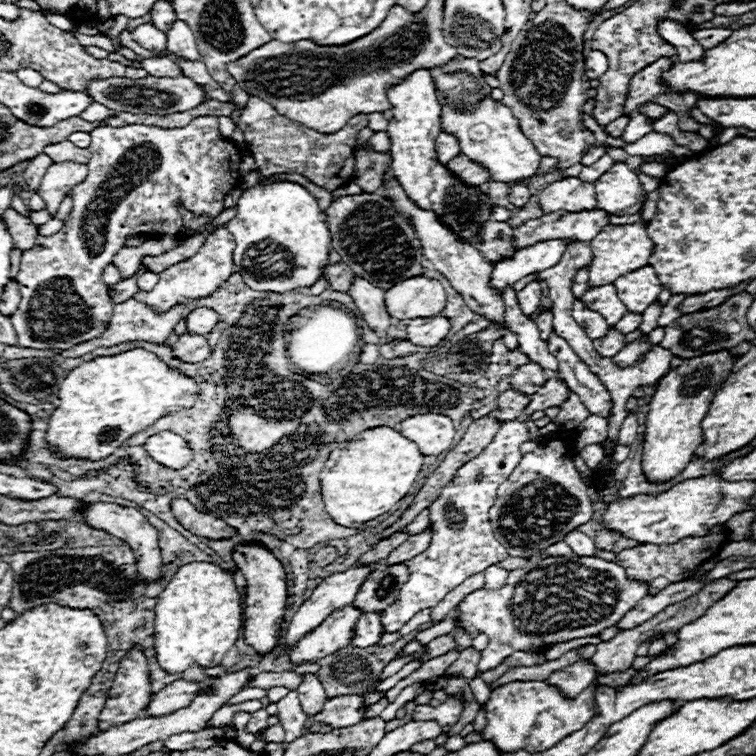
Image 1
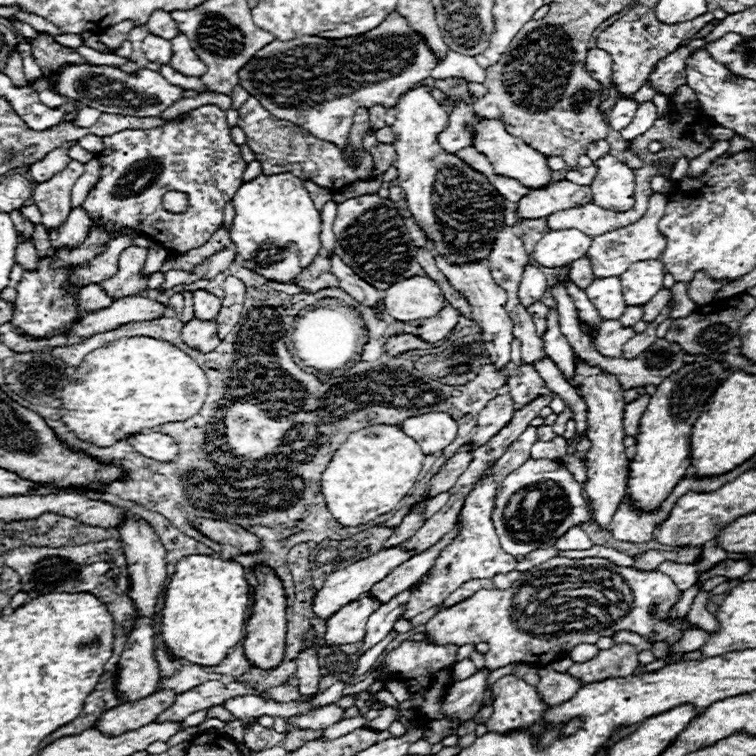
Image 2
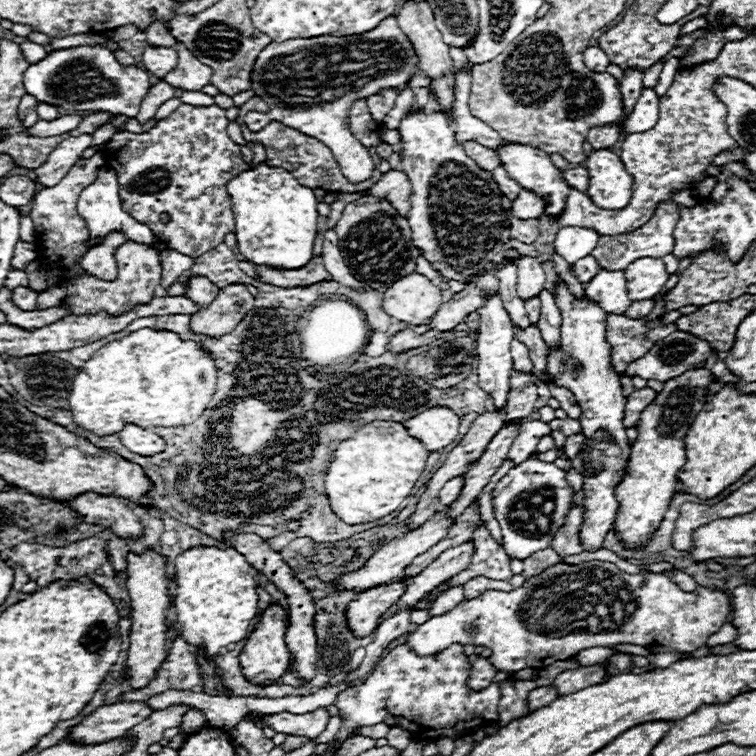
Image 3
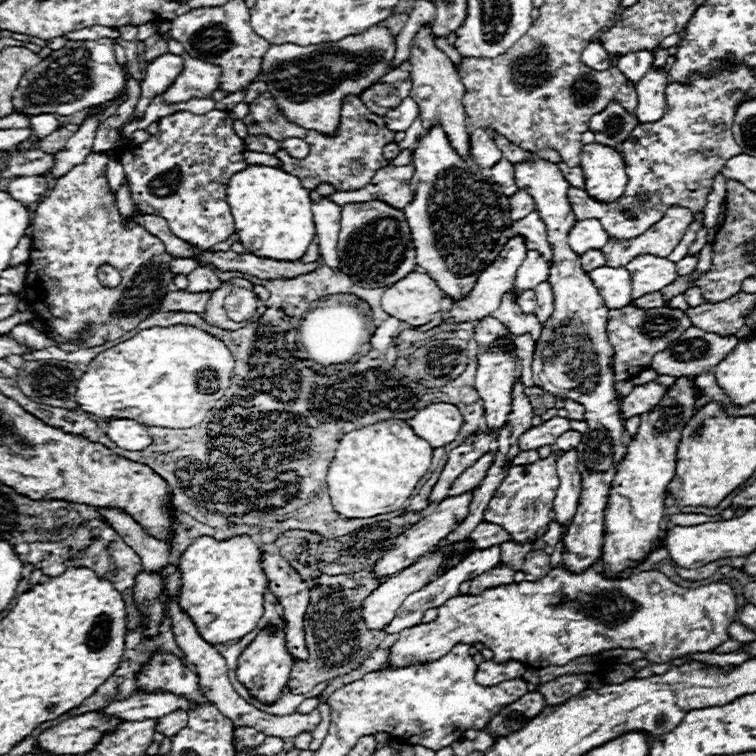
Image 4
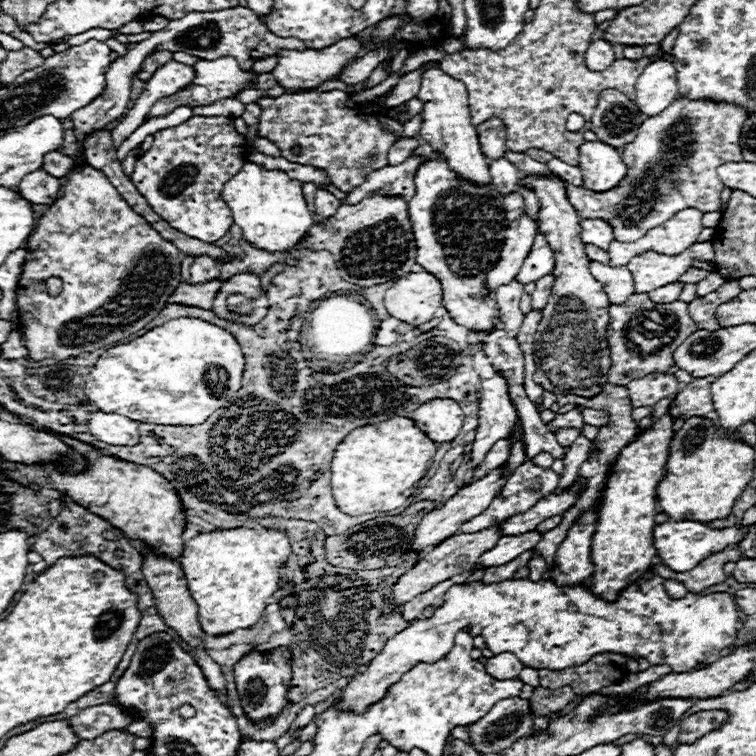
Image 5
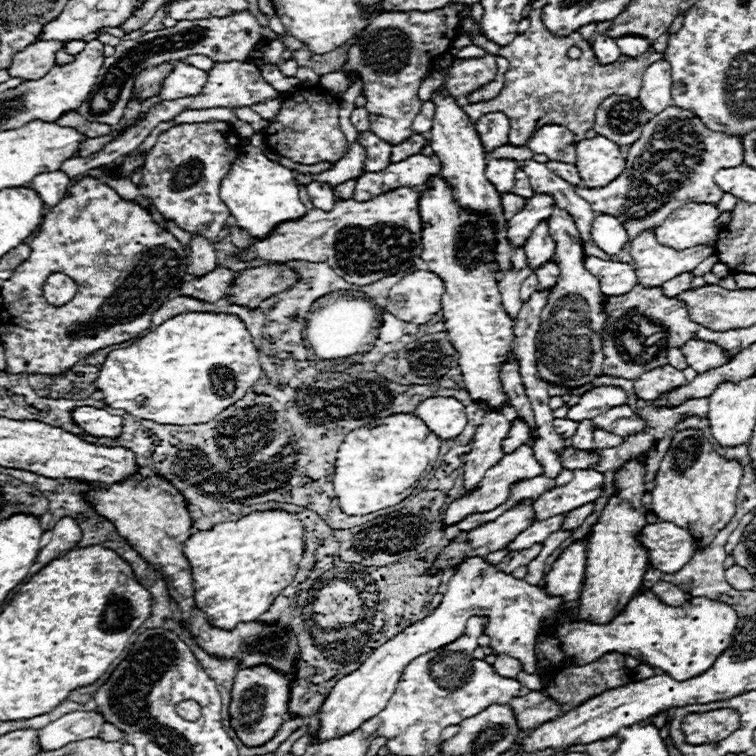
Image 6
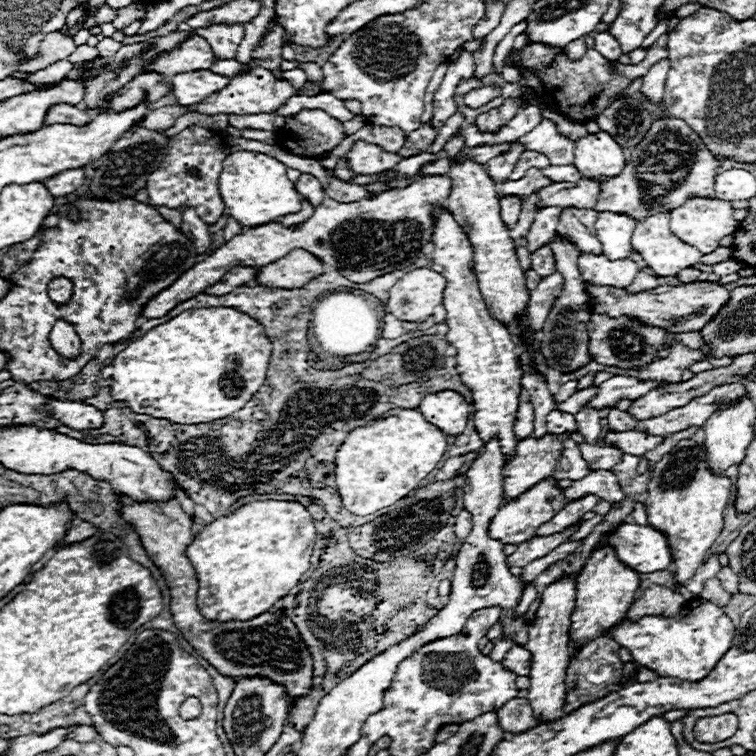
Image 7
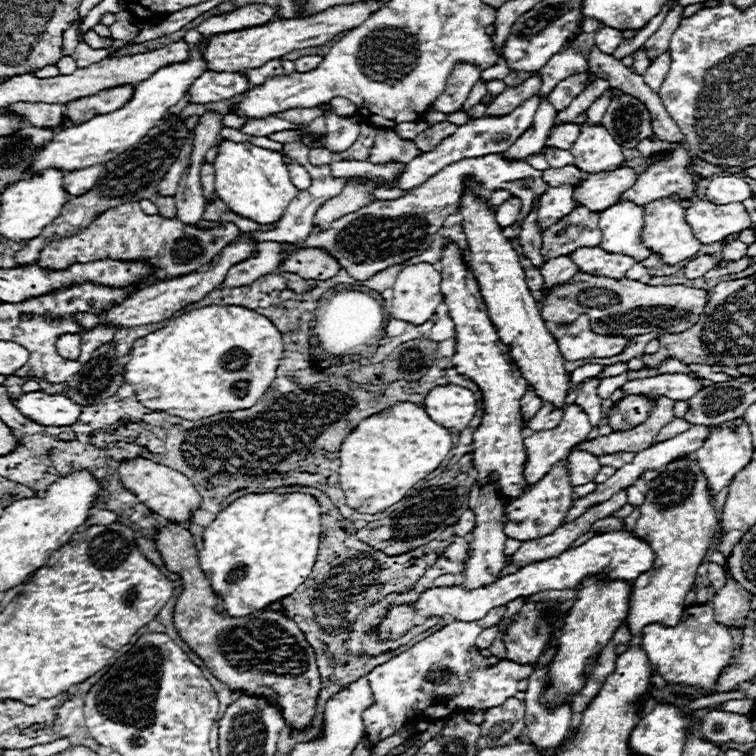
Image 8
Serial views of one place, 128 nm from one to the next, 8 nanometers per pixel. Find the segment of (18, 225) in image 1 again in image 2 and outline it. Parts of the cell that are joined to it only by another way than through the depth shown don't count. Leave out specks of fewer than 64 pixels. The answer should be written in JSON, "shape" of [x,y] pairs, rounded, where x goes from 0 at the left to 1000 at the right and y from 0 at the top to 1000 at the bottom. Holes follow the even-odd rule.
{"shape":[[[24,310],[24,325],[21,325],[21,347],[29,352],[29,354],[37,354],[37,357],[45,357],[48,352],[48,328],[45,328],[45,320],[42,317],[32,317],[29,310]]]}

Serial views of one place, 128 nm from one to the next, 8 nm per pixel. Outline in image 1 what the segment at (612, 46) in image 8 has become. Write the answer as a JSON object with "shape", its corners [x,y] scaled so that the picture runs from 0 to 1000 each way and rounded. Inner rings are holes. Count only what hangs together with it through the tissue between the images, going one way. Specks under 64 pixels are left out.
{"shape":[[[780,66],[778,71],[775,71],[775,101],[780,103],[780,106],[786,106],[786,103],[794,103],[802,93],[804,93],[804,77],[802,77],[802,71],[799,69],[794,69],[794,66]]]}

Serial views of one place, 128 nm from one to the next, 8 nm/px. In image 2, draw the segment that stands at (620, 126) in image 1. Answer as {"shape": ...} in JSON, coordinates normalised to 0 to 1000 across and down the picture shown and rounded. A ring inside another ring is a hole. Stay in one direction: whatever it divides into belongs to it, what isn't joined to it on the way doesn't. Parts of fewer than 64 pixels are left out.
{"shape":[[[836,130],[833,132],[817,132],[815,140],[802,148],[804,167],[810,172],[817,172],[820,175],[823,169],[828,169],[836,161],[836,156],[841,151],[841,143],[844,143],[844,138]]]}

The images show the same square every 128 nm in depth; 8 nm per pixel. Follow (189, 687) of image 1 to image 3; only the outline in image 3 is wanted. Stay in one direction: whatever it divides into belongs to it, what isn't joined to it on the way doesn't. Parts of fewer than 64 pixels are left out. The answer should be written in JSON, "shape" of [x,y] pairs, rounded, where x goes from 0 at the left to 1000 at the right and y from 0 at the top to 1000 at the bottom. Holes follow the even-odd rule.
{"shape":[[[156,929],[130,937],[119,950],[111,950],[93,971],[90,979],[111,984],[132,984],[164,974],[172,963],[196,950],[204,939],[193,929]]]}

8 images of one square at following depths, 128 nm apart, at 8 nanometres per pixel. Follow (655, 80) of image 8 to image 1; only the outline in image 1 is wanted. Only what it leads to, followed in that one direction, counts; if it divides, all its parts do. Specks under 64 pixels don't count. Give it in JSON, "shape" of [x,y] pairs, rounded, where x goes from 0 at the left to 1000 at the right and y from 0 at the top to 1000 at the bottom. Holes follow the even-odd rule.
{"shape":[[[839,151],[839,153],[833,156],[825,177],[823,177],[823,185],[825,185],[828,190],[836,190],[836,188],[852,183],[852,180],[860,177],[860,175],[862,175],[862,159],[860,159],[857,153],[852,153],[852,151]]]}

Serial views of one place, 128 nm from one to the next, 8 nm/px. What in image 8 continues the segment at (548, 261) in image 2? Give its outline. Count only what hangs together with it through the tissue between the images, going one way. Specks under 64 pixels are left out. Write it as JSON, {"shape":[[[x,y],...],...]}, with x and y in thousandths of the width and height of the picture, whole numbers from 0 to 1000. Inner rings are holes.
{"shape":[[[820,267],[820,270],[812,270],[802,278],[794,280],[794,294],[791,294],[791,302],[796,307],[796,331],[807,333],[807,336],[833,336],[839,339],[844,347],[854,344],[862,333],[854,331],[854,325],[849,325],[847,320],[847,304],[852,299],[852,275],[849,272],[841,272],[836,267]]]}

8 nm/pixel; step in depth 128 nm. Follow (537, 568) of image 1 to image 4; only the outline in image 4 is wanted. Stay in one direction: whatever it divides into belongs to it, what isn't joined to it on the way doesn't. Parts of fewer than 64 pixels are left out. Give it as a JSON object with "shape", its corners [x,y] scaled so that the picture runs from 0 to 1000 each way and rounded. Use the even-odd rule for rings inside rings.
{"shape":[[[783,749],[767,759],[749,751],[730,751],[717,767],[688,770],[646,778],[632,788],[601,788],[579,804],[579,817],[566,825],[553,825],[532,833],[519,854],[513,876],[519,881],[542,881],[571,876],[593,865],[603,852],[638,849],[651,860],[653,876],[690,876],[704,884],[746,881],[765,868],[780,868],[794,860],[828,857],[849,860],[862,878],[886,876],[915,862],[939,862],[963,847],[963,828],[974,820],[974,786],[955,770],[942,770],[926,778],[902,778],[870,754],[833,759],[831,765],[807,765],[788,757]]]}

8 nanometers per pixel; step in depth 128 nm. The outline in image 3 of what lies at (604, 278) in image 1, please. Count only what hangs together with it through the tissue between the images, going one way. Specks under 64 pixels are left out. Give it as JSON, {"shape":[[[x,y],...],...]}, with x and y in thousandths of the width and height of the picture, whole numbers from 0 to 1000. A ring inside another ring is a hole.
{"shape":[[[889,265],[873,267],[860,294],[854,294],[849,302],[831,310],[817,310],[817,312],[794,312],[791,325],[780,336],[788,341],[796,357],[828,357],[828,352],[844,341],[876,341],[886,336],[892,328],[889,304],[894,294],[897,294],[897,272]]]}

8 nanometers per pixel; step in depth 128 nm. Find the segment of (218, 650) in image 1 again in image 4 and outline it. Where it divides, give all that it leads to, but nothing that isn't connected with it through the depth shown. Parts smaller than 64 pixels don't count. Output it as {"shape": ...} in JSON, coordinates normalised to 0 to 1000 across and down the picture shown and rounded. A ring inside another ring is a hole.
{"shape":[[[278,709],[259,712],[238,735],[241,759],[238,804],[251,812],[262,839],[278,852],[299,852],[323,844],[339,831],[349,810],[352,759],[344,749],[347,725],[331,709],[310,709],[288,717]]]}

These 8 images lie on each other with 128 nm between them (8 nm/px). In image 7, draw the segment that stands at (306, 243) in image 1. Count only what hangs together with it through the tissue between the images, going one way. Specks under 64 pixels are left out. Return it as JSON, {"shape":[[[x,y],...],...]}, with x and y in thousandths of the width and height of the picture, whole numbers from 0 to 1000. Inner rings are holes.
{"shape":[[[320,198],[304,204],[296,214],[288,246],[302,283],[320,299],[344,299],[397,278],[397,262],[389,243],[378,233],[378,220],[365,209],[344,201]]]}

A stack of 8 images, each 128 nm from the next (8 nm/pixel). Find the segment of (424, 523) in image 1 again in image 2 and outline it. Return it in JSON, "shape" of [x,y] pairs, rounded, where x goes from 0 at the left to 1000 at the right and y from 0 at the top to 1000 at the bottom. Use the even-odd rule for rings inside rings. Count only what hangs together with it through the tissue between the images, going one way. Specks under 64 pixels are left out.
{"shape":[[[585,651],[585,653],[574,656],[571,661],[566,661],[563,664],[563,672],[561,672],[561,688],[566,688],[569,683],[574,683],[593,664],[593,659],[595,659],[595,653],[593,651]]]}

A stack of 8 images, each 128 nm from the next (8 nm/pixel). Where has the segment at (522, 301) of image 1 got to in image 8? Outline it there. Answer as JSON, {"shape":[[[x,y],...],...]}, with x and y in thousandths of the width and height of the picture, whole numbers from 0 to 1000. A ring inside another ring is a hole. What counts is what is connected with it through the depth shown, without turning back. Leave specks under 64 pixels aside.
{"shape":[[[741,246],[741,249],[725,249],[722,257],[717,257],[714,272],[709,280],[714,304],[725,304],[733,294],[738,294],[754,278],[762,275],[762,270],[757,265],[757,251],[759,251],[759,246]]]}

